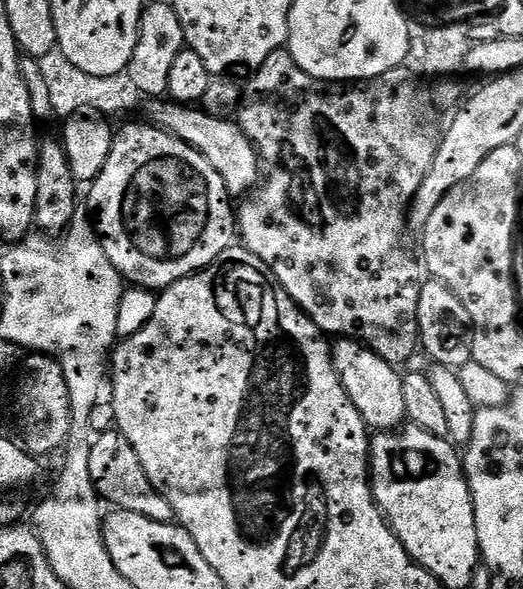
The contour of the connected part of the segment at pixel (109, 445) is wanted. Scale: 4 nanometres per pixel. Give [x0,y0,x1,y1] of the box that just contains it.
[89,431,175,521]

